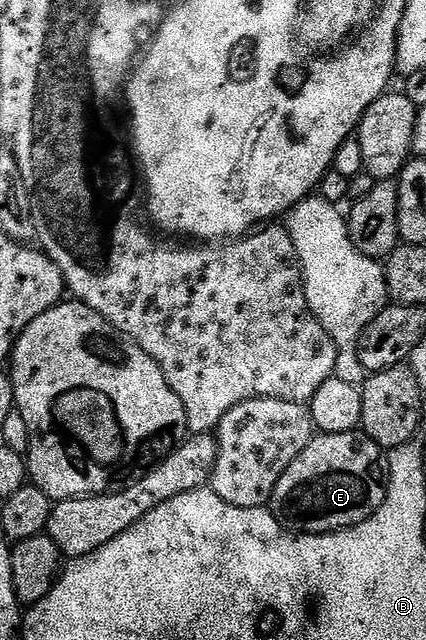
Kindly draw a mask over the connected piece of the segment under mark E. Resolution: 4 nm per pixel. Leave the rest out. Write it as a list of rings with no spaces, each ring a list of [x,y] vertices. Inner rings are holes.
[[[361,431],[322,433],[280,475],[268,508],[292,533],[335,533],[371,517],[384,503],[387,484],[384,450],[371,437]]]

